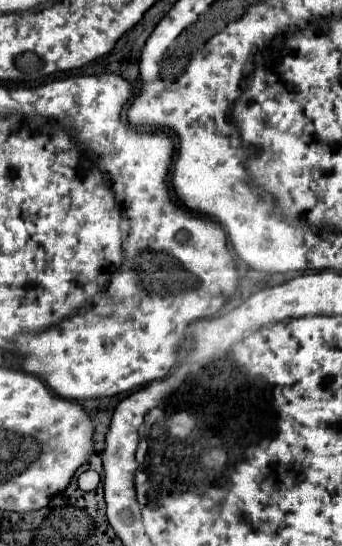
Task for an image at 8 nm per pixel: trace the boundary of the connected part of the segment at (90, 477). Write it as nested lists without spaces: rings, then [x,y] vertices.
[[[85,471],[85,473],[79,475],[77,481],[79,481],[79,487],[83,491],[95,491],[97,485],[99,485],[99,475],[95,471]]]

